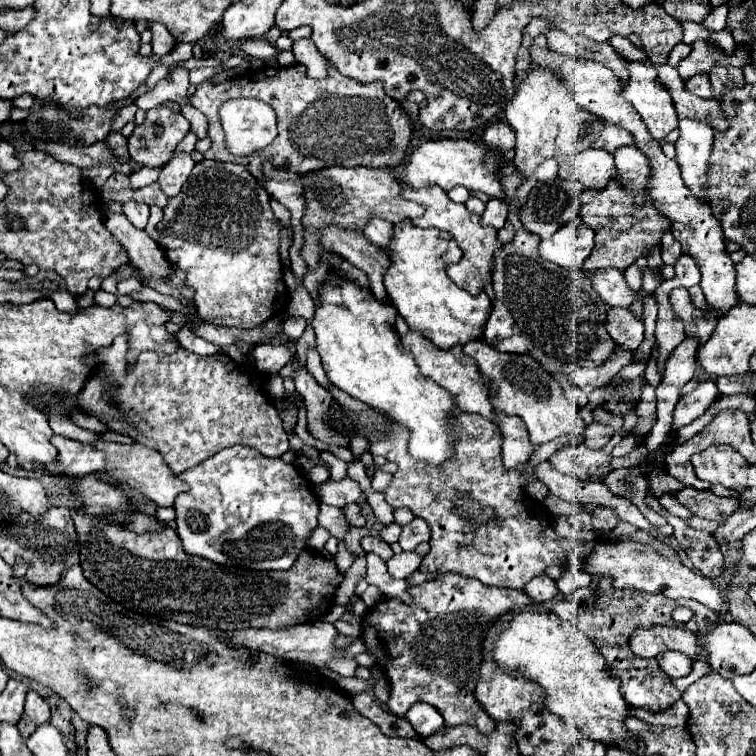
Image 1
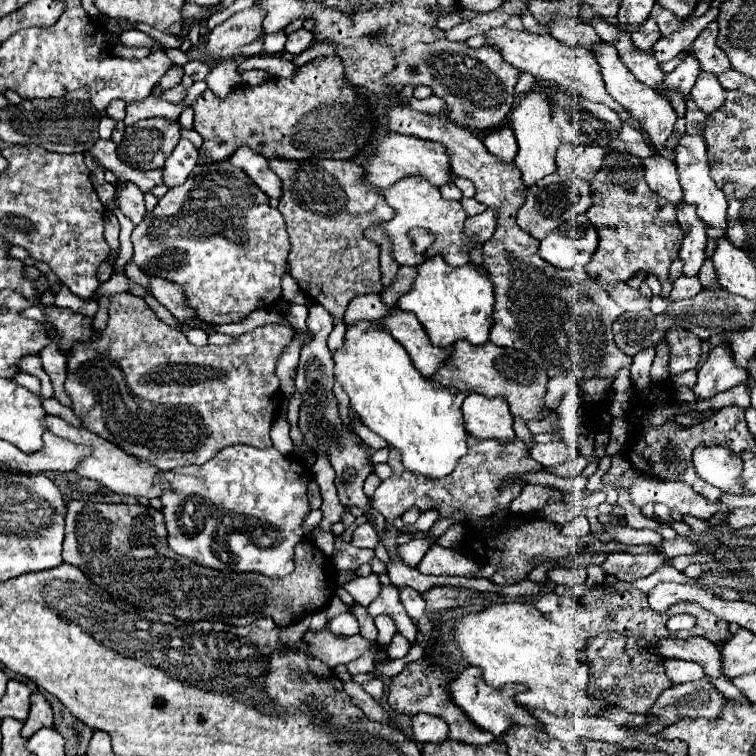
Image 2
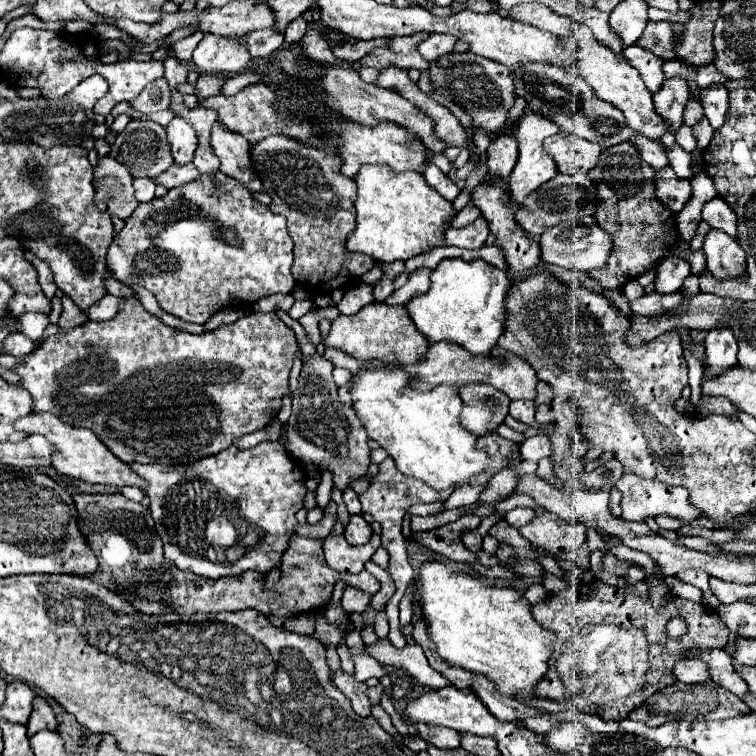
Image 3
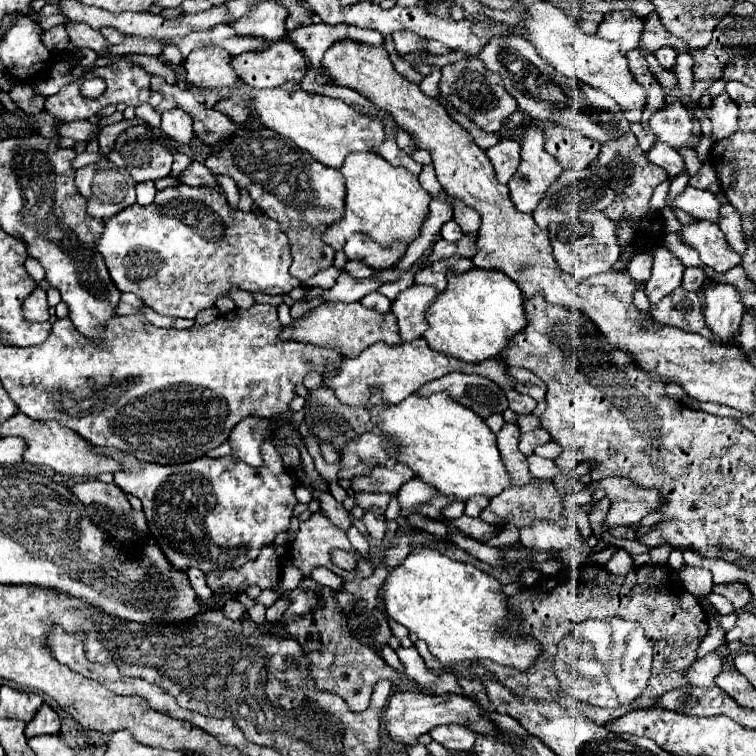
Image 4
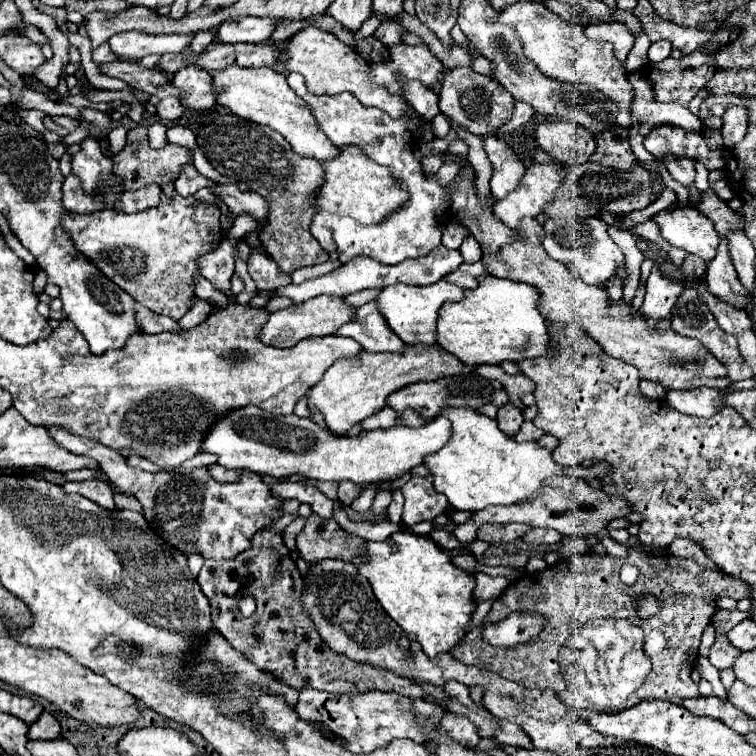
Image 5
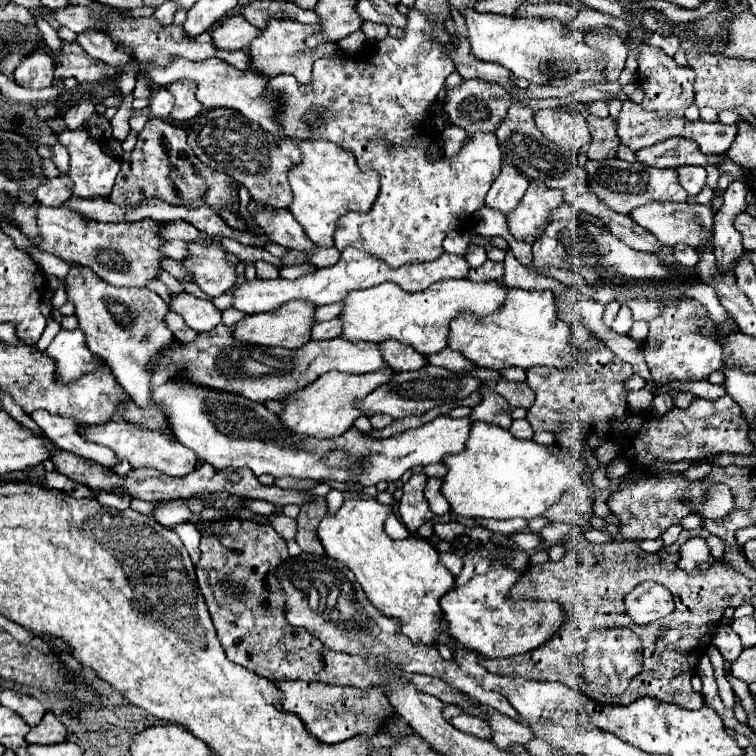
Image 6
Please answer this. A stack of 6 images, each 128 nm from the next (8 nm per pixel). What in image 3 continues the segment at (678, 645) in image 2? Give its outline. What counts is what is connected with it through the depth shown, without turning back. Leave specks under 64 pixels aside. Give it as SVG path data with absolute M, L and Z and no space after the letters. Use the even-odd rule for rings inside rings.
M708 650L708 652L700 652L698 658L702 658L704 662L708 662L710 668L710 676L716 684L720 684L722 688L728 688L732 694L736 696L744 696L748 694L748 686L744 684L742 676L734 670L732 666L732 658L728 656L726 650Z

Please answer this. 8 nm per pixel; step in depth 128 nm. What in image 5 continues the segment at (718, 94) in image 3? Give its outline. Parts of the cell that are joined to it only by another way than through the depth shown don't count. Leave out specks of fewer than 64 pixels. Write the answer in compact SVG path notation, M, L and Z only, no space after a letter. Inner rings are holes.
M726 106L726 112L722 116L724 126L722 126L722 138L724 138L724 146L728 150L732 150L738 142L742 142L746 138L748 132L748 112L742 106Z

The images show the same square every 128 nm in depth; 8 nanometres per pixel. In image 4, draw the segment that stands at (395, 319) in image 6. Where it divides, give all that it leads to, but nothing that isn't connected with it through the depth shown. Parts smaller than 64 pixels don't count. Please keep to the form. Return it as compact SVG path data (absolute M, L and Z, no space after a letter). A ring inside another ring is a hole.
M412 284L392 300L392 314L396 316L402 342L422 338L428 330L426 310L434 304L440 290L436 286Z

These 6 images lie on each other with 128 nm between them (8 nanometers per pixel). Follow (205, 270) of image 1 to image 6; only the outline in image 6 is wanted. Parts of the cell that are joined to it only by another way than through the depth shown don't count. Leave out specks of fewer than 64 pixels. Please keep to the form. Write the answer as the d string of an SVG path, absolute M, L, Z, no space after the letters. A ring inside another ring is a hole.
M36 204L36 224L40 234L36 238L30 238L34 248L50 252L64 262L88 266L108 284L144 286L160 272L160 258L164 254L158 250L162 240L158 238L158 224L154 220L140 220L132 224L94 222L76 216L76 212L68 212L64 206L46 208L42 204ZM264 260L256 262L254 266L256 266L256 276L258 278L276 278L278 276L278 268L268 264L268 262L264 262Z

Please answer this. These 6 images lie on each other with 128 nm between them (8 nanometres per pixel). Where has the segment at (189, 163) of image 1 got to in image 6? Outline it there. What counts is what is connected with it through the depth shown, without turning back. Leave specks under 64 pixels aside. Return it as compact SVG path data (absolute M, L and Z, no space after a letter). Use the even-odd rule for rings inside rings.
M160 88L160 90L156 90L156 92L152 94L152 98L150 98L150 112L152 112L152 116L166 118L168 112L172 110L172 104L174 104L172 94L170 94L166 88Z

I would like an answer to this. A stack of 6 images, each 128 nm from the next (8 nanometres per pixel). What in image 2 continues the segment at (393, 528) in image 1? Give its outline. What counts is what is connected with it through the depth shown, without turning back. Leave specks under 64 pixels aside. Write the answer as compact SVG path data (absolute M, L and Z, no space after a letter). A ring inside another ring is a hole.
M435 509L422 512L416 523L407 526L403 531L400 531L400 533L408 534L409 532L413 533L415 531L428 532L432 524L434 524L434 522L436 522L436 520L438 520L439 517L440 514Z

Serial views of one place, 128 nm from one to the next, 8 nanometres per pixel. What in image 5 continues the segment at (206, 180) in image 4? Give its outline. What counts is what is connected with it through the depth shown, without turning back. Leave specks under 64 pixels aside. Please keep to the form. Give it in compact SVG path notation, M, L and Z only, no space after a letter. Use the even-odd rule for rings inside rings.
M220 186L220 198L234 216L250 214L256 222L268 220L268 202L256 192L240 192L238 186Z

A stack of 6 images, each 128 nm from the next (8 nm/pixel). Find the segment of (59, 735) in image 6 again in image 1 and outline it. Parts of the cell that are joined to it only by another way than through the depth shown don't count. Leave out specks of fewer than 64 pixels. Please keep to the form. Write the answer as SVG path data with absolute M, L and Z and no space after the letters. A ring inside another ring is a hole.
M28 692L24 714L22 714L20 722L18 722L18 730L20 730L22 738L28 738L38 726L46 724L48 720L50 720L48 702L42 696L38 696L36 692Z

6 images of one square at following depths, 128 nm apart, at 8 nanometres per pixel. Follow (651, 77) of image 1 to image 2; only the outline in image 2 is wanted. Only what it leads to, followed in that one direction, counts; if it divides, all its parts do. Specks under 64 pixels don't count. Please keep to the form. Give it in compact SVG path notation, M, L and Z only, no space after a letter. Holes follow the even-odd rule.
M596 42L596 44L592 46L592 52L594 52L596 62L598 62L598 66L600 66L600 74L604 76L608 94L610 94L616 102L620 102L620 104L630 112L630 116L644 128L644 134L650 138L650 144L652 144L654 148L658 148L658 154L674 162L674 158L676 158L674 150L666 148L666 140L668 140L668 136L672 134L674 124L676 124L676 120L678 120L672 104L670 104L666 98L662 98L662 96L658 96L656 92L652 92L652 88L648 88L646 84L640 84L640 80L636 80L636 76L632 76L632 72L628 72L628 68L620 62L620 58L618 58L618 54L616 54L616 48L612 48L612 44Z

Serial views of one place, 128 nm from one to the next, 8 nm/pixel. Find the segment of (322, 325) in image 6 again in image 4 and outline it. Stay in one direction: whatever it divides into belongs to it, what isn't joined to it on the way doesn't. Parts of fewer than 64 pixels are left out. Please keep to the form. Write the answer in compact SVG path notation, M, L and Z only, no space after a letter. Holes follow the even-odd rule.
M372 292L372 294L364 296L360 302L362 302L362 306L366 306L370 310L376 310L380 314L388 314L390 312L390 300L386 296L378 294L378 292Z

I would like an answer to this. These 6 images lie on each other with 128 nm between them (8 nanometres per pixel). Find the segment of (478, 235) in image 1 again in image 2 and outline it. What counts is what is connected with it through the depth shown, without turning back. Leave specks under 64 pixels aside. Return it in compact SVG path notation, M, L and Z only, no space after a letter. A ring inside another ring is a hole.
M408 176L408 178L402 178L398 180L396 184L392 184L390 188L384 188L380 190L380 194L384 196L386 204L394 208L394 218L384 222L376 222L372 224L374 228L380 228L388 240L390 240L390 254L392 258L396 260L396 264L404 266L420 266L424 260L440 254L444 256L444 260L450 264L450 266L460 266L460 264L466 264L470 262L470 248L474 244L464 244L464 236L462 236L462 226L464 226L464 220L466 220L466 214L462 210L462 204L460 202L454 202L454 200L444 200L440 196L440 190L436 186L432 186L428 180L420 178L420 176ZM412 228L424 228L428 232L434 234L434 242L430 244L430 248L424 252L424 254L416 254L414 250L414 242L412 238L408 236L408 232Z

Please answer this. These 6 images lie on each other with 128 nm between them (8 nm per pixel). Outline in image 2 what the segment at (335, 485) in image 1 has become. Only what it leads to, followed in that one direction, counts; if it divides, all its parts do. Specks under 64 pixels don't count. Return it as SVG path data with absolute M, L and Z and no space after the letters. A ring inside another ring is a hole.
M308 302L306 304L310 310L308 316L308 328L310 332L314 332L314 338L310 344L306 344L302 348L300 354L300 362L296 368L296 390L302 396L302 406L298 412L298 428L304 436L304 448L294 448L294 452L306 452L306 448L310 452L324 452L332 464L332 468L336 470L336 488L338 488L338 498L342 502L342 506L358 506L364 512L370 510L368 506L368 496L362 492L362 484L366 480L366 476L372 474L372 464L370 464L370 446L366 446L350 428L346 428L340 420L340 412L338 412L338 400L332 392L332 384L334 384L334 360L332 354L326 346L328 334L334 326L334 316L320 304L316 302Z

